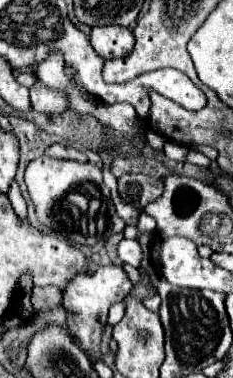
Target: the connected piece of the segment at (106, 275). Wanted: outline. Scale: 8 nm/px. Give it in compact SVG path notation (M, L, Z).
M99 265L93 273L77 275L69 283L69 287L63 295L63 305L67 309L69 329L83 343L83 347L91 353L93 361L99 359L99 341L101 341L101 333L107 325L109 307L113 303L121 301L131 291L131 287L133 285L131 285L131 281L129 281L129 277L121 265Z

